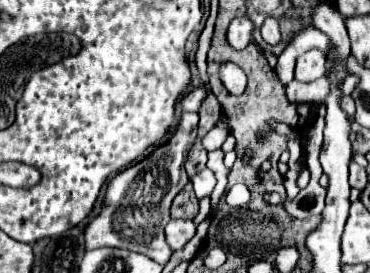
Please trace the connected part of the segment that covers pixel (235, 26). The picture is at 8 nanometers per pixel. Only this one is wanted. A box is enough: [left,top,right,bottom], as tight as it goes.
[226,17,252,49]

